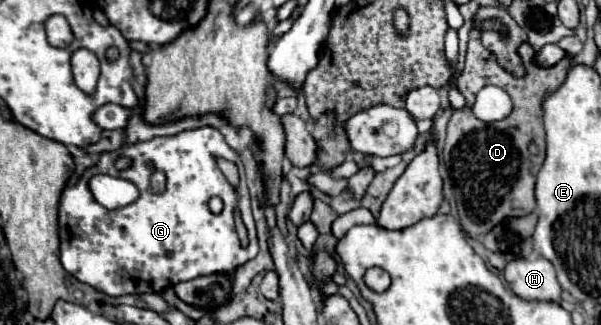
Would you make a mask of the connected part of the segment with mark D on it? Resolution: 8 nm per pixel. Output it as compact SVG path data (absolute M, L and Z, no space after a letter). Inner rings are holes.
M469 38L465 68L457 78L457 88L465 96L467 108L461 112L453 112L449 120L443 160L447 164L449 176L453 180L459 180L459 184L453 184L457 186L455 188L457 214L463 232L467 232L471 238L489 234L505 218L527 216L535 210L535 196L533 196L535 178L539 168L543 166L543 156L547 146L545 128L543 128L543 100L549 92L555 92L563 84L573 58L567 56L563 62L545 68L535 64L537 52L529 42L521 44L519 52L529 72L525 78L509 76L497 64L495 56L481 46L481 38ZM487 84L497 84L513 100L513 112L501 122L481 122L471 112L477 92Z

